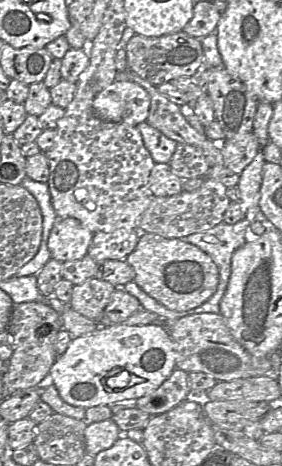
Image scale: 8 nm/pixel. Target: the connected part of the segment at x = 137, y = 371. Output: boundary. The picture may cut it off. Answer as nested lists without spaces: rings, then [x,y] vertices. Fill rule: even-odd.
[[[100,325],[94,332],[73,338],[67,350],[53,363],[49,379],[60,397],[68,404],[83,408],[136,401],[156,390],[172,374],[175,366],[175,344],[170,334],[158,325]],[[130,376],[129,382],[125,381]]]

